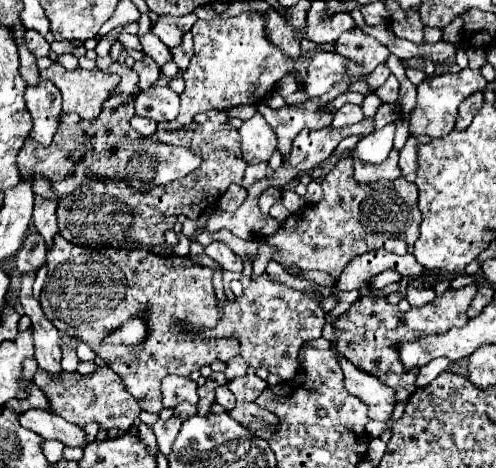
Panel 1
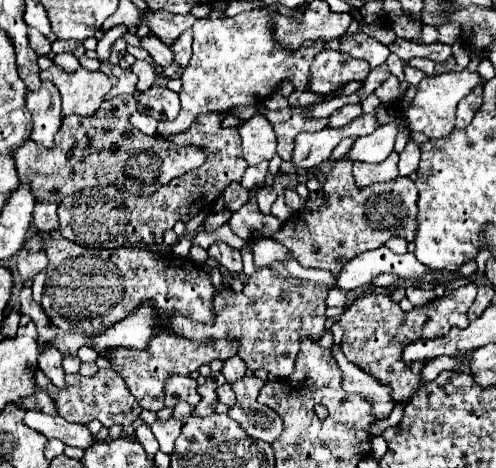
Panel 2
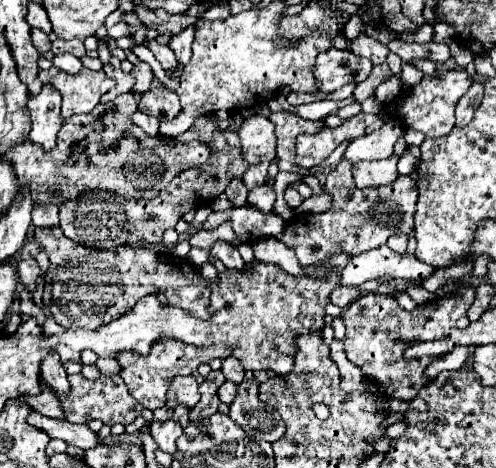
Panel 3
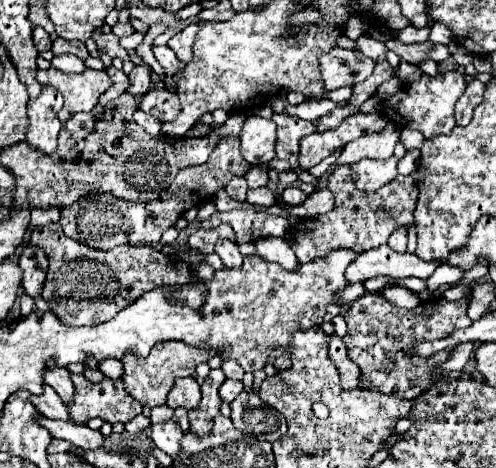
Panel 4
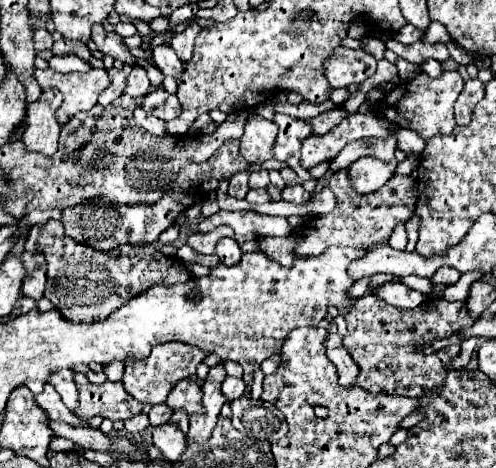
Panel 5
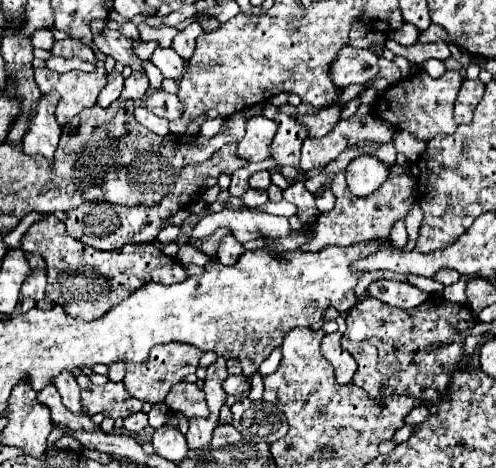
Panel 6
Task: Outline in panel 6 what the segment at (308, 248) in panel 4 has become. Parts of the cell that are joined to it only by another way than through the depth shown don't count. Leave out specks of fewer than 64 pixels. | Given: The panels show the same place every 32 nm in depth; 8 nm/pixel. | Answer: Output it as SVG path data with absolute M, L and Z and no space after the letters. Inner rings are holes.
M338 172L330 180L330 190L336 196L336 206L334 206L334 210L320 214L314 224L304 228L306 232L312 234L310 242L300 246L300 250L304 250L304 252L320 252L322 248L326 248L330 244L350 246L350 244L360 244L360 242L368 242L368 240L388 240L394 222L404 220L406 214L410 212L412 204L418 200L416 180L412 180L406 174L390 176L378 192L360 198L348 190L344 172Z

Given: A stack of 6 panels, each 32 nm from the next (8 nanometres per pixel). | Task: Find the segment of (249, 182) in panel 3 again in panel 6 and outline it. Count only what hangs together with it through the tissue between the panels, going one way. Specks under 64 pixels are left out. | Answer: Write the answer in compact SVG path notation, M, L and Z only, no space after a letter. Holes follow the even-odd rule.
M262 170L262 172L256 172L250 176L250 186L252 188L262 188L266 190L270 186L270 172L268 170Z

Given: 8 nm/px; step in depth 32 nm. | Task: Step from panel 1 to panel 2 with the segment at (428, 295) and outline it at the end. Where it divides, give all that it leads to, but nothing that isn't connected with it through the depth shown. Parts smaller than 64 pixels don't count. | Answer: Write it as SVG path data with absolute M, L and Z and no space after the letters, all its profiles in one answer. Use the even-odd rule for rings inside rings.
M408 286L406 288L406 298L412 302L412 306L422 306L428 304L430 300L436 298L434 290L424 290L424 288L416 288L416 286Z

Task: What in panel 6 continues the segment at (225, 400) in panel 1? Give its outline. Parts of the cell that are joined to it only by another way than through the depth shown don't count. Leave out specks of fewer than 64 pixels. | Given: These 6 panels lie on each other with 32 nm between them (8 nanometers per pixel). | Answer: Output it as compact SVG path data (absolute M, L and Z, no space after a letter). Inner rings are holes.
M228 376L228 378L224 380L222 388L224 388L224 392L230 394L230 396L240 396L240 394L244 394L246 390L250 390L250 384L248 384L248 380L246 380L244 376Z

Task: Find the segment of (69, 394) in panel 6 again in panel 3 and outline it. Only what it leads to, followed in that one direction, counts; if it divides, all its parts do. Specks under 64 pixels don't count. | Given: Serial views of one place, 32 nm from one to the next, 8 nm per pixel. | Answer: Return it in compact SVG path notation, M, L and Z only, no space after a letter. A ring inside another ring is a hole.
M50 352L50 354L42 360L40 372L42 372L42 376L46 378L46 382L48 382L54 390L66 392L66 386L68 386L68 382L66 382L66 370L64 370L62 360L60 360L60 356L58 356L56 352Z

